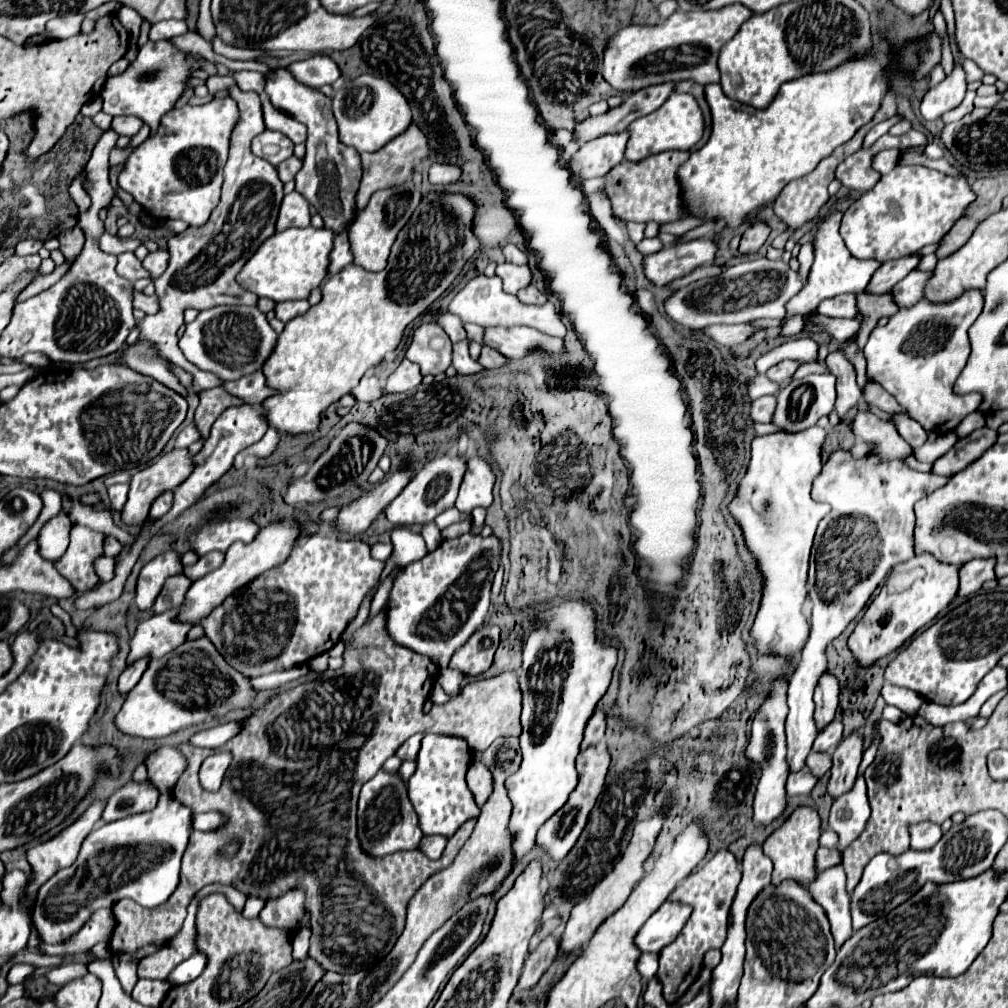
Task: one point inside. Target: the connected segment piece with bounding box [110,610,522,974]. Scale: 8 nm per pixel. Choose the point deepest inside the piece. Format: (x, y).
(300, 760)

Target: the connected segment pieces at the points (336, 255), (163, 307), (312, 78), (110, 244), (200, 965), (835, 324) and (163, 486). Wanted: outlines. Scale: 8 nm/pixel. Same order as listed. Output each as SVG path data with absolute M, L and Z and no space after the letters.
M346 230L340 232L340 234L336 234L336 238L334 238L334 250L332 250L330 258L332 258L330 260L330 268L328 268L330 274L340 272L342 268L346 268L354 260L354 256L350 252L350 242L348 242L348 232Z
M210 76L208 78L208 91L210 94L214 94L218 91L230 90L230 96L238 102L238 108L240 108L240 120L234 128L234 136L230 140L230 156L228 156L228 162L224 166L224 186L222 186L222 200L220 204L216 206L216 210L212 212L210 220L200 226L200 228L188 228L186 232L182 234L176 234L174 238L170 238L168 242L168 252L170 252L170 264L166 268L166 272L154 280L154 286L156 286L156 296L160 298L160 312L156 316L146 316L140 324L140 338L144 340L150 340L158 352L162 352L162 356L166 356L172 364L180 366L182 370L186 370L190 376L192 376L192 392L194 394L200 394L204 390L212 390L212 388L218 388L222 386L224 382L210 374L210 372L202 372L198 368L194 368L194 364L190 364L184 356L182 356L182 350L178 348L178 328L182 326L182 316L184 316L184 310L186 308L196 308L196 310L206 310L206 308L214 308L214 306L220 306L220 304L246 304L246 306L256 306L258 304L258 296L244 290L238 282L236 282L236 276L238 272L242 270L242 266L254 256L254 252L258 250L258 246L270 238L274 232L276 232L276 216L278 216L278 208L280 208L280 202L282 202L282 182L278 180L278 174L274 172L274 166L268 164L266 160L262 158L256 158L252 152L250 152L250 142L254 136L258 136L266 126L264 126L264 120L262 120L262 108L260 108L260 98L256 92L242 92L236 82L230 78L230 76Z
M316 54L308 60L294 62L288 66L288 70L296 76L296 80L300 80L308 86L314 86L314 88L332 84L340 78L338 64L330 56L324 56L324 54Z
M104 230L102 236L98 238L98 246L100 246L100 250L104 248L104 252L118 256L122 252L134 252L140 246L140 242L136 238L118 238L118 236L112 236Z
M192 954L190 958L180 962L168 974L168 982L170 982L170 986L182 986L182 984L192 982L194 978L198 978L204 968L206 968L206 956L204 954Z
M820 314L812 320L812 324L806 328L806 332L828 332L832 334L836 340L846 342L846 340L854 340L858 330L862 326L862 318L822 318Z
M172 448L168 454L162 454L154 464L146 466L144 470L136 472L130 482L130 492L128 492L128 502L122 510L122 522L128 526L138 526L146 520L148 510L152 502L166 490L174 490L176 486L182 484L194 470L194 454L190 454L188 448Z

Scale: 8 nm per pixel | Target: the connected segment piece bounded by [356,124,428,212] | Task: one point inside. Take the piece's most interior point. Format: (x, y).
(391, 165)

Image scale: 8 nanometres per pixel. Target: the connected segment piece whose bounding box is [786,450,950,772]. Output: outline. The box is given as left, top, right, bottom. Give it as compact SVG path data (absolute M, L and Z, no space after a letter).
M848 450L830 454L822 472L812 486L816 502L830 504L828 516L818 524L812 554L810 554L810 600L812 600L812 630L802 650L800 662L788 686L788 718L786 718L786 760L790 772L804 768L808 750L816 738L812 694L818 678L826 670L826 644L842 634L842 630L858 616L872 592L886 574L902 560L914 556L914 510L912 506L942 488L950 478L922 474L908 468L902 460L882 462L868 454L854 458Z

